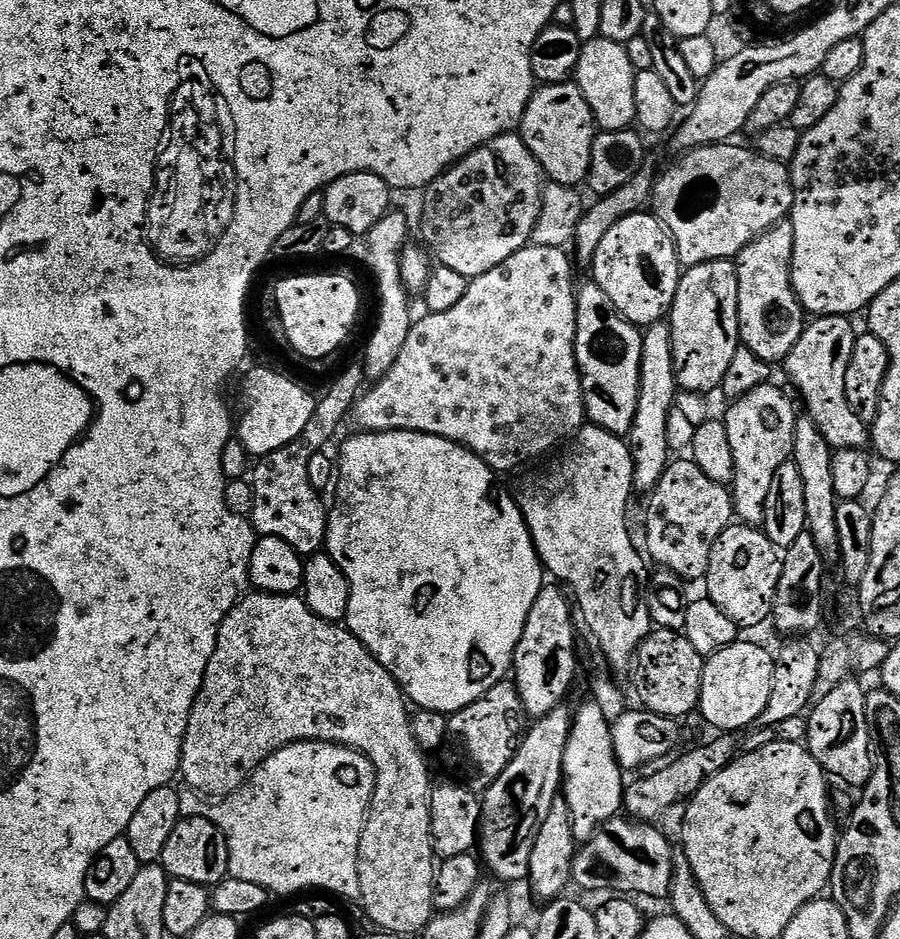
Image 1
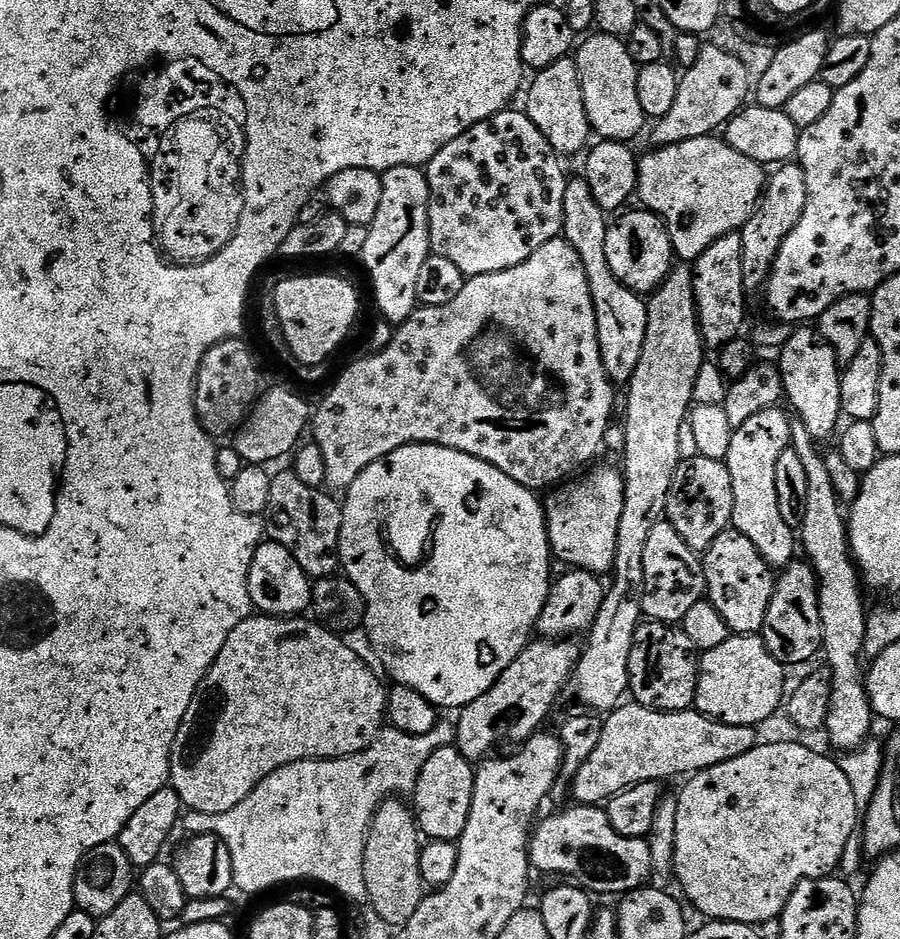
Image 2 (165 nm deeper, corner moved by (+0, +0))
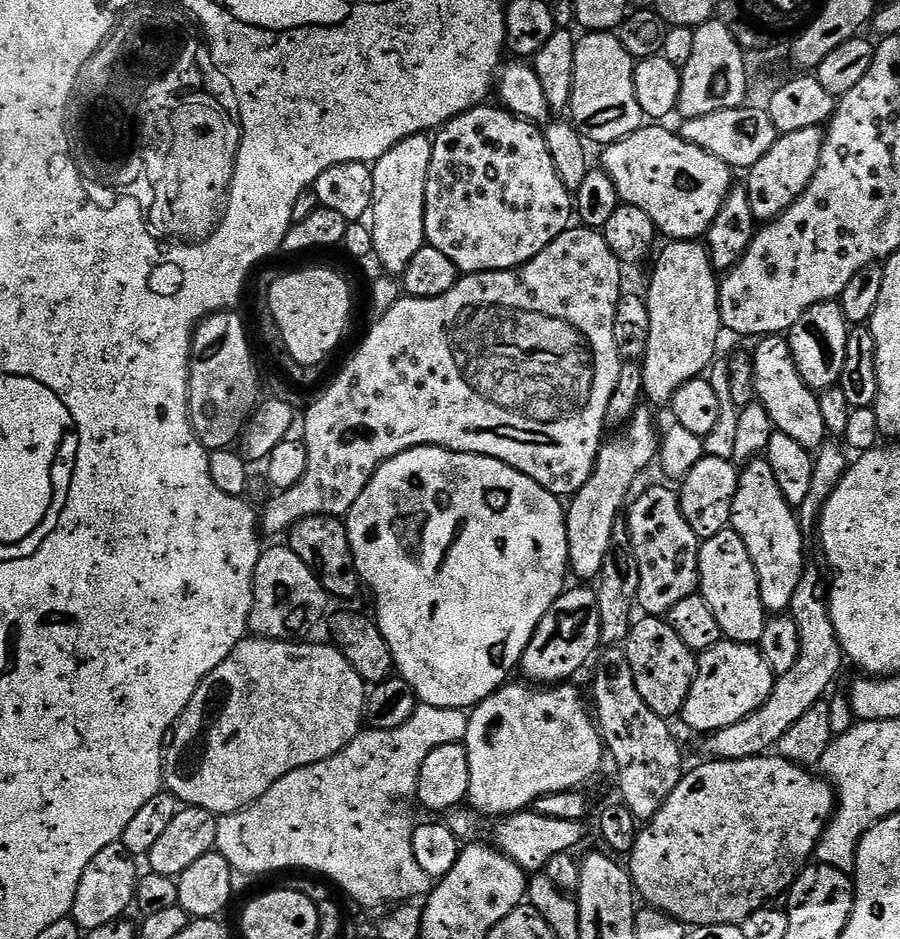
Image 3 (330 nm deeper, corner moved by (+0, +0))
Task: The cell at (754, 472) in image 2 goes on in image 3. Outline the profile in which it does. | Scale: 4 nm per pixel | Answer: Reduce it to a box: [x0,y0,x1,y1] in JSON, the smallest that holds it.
[730,458,806,614]

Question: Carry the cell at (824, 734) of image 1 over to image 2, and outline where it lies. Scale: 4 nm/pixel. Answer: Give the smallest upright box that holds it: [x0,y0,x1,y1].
[790,422,874,753]

